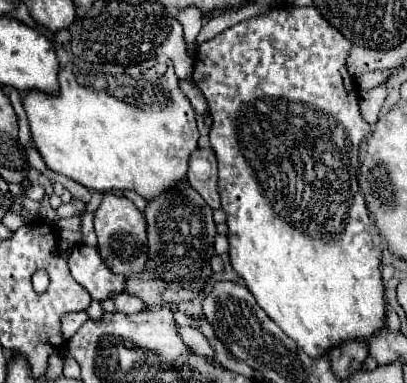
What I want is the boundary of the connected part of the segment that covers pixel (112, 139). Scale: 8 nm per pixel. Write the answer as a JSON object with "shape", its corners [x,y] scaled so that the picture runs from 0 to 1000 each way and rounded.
{"shape":[[[413,149],[354,159],[334,175],[241,170],[192,154],[192,164],[147,175],[143,217],[147,238],[138,248],[108,248],[103,238],[49,243],[84,384],[118,441],[162,457],[216,493],[256,504],[270,493],[319,493],[359,525],[388,514],[403,493],[423,488],[423,478],[457,467],[462,410],[486,384],[482,295],[442,238],[437,201],[428,196],[428,175]]]}

